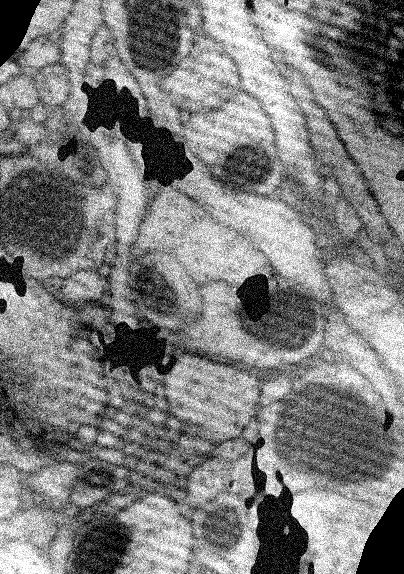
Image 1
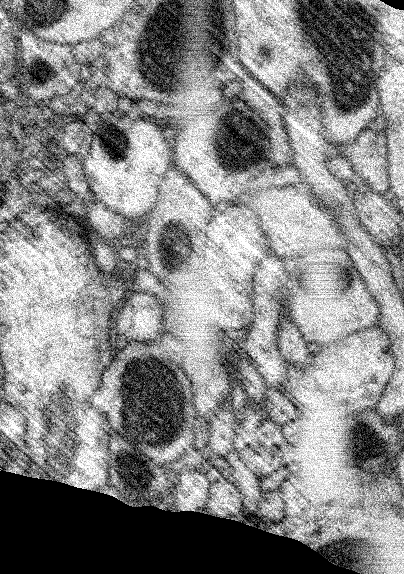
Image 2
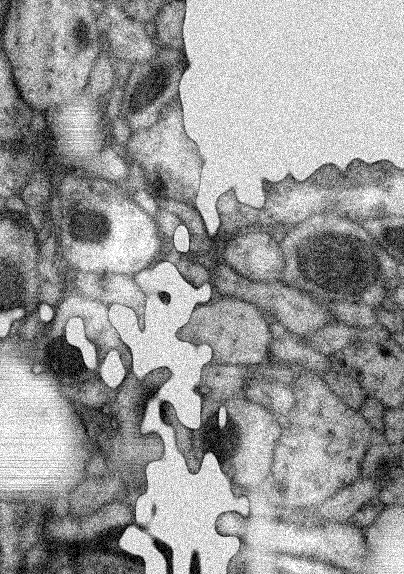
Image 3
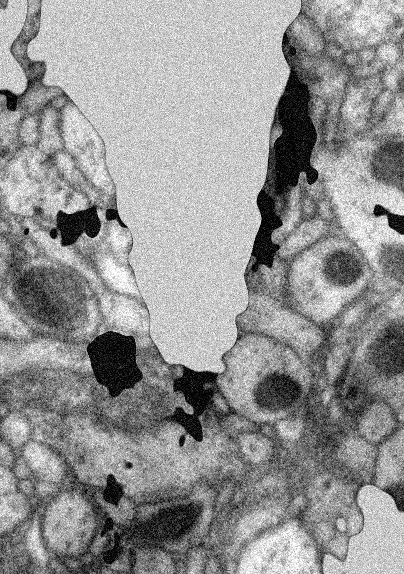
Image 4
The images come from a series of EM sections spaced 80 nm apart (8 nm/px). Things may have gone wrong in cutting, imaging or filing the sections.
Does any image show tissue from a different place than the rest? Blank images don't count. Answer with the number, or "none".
none

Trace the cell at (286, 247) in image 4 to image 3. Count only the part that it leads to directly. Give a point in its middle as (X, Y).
(97, 393)

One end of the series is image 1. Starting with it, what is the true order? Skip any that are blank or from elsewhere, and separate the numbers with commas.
1, 2, 3, 4

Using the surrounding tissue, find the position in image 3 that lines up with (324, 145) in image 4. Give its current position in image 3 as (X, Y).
(106, 476)

